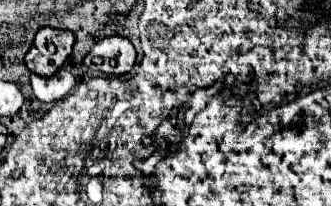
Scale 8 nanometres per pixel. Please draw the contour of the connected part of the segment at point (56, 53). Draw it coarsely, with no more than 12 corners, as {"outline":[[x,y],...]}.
{"outline":[[41,28],[25,56],[33,74],[53,76],[75,34]]}

